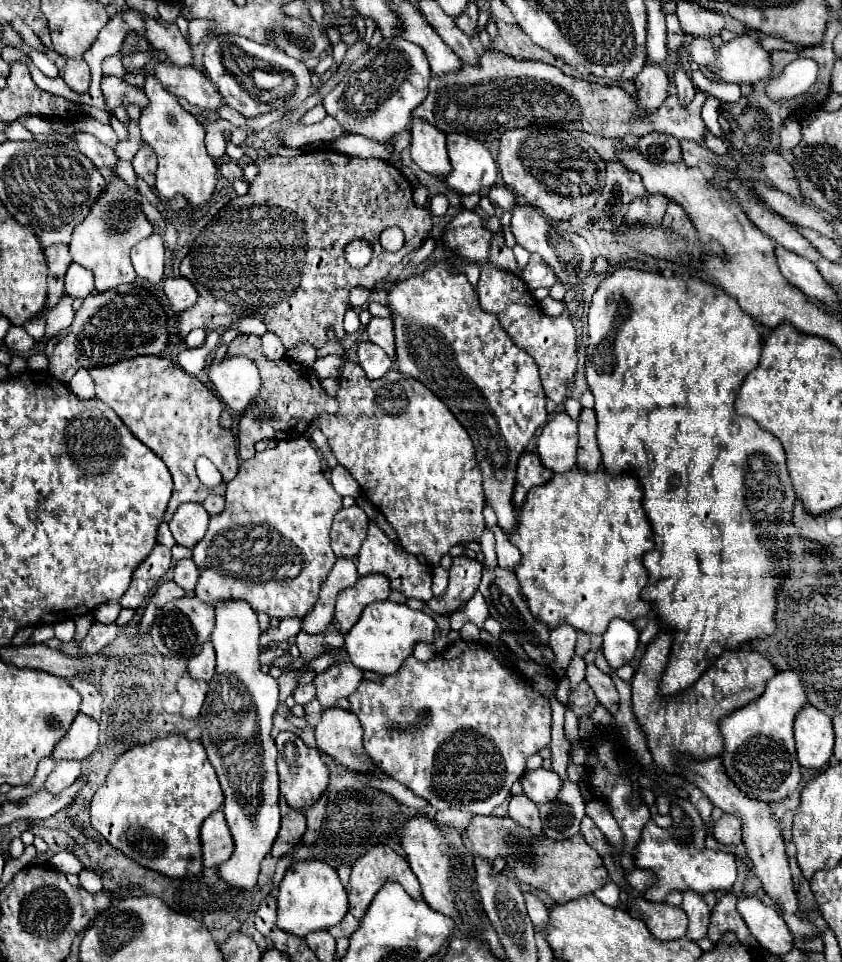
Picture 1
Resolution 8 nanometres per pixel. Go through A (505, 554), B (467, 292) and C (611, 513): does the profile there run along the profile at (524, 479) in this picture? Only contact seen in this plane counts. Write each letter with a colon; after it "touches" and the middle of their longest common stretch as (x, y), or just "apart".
A: apart
B: touches (516, 482)
C: touches (532, 488)

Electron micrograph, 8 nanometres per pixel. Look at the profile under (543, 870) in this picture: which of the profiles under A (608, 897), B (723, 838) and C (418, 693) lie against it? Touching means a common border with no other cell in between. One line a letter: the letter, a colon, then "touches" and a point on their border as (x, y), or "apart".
A: touches (601, 887)
B: apart
C: touches (482, 814)

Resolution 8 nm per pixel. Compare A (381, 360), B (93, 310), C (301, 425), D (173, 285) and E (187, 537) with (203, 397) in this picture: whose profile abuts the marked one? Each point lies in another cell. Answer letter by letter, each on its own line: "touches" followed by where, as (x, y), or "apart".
A: apart
B: touches (125, 359)
C: touches (236, 449)
D: apart
E: touches (180, 504)

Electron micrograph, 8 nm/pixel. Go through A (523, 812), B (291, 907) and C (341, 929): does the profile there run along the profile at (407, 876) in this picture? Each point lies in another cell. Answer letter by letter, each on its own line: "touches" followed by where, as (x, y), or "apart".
A: apart
B: touches (348, 901)
C: touches (353, 915)

